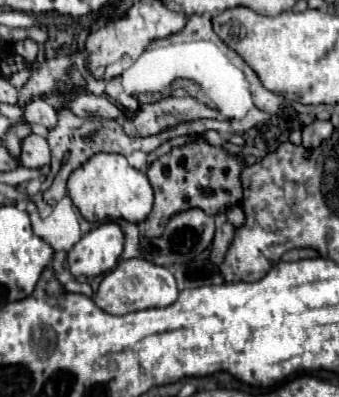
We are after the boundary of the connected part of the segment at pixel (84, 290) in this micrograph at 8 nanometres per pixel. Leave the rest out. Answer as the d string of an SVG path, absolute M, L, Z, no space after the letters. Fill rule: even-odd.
M71 279L71 281L67 281L63 287L65 287L65 291L69 291L69 293L81 293L81 295L87 295L87 297L93 295L89 283L83 281L83 279Z

